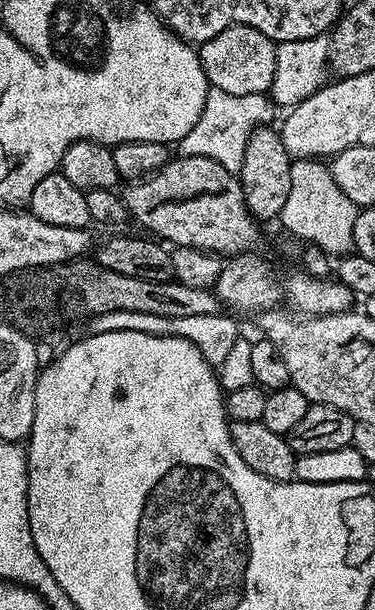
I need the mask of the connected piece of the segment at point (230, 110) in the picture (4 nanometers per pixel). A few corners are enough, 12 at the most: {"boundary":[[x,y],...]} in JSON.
{"boundary":[[207,87],[177,155],[237,174],[265,121],[263,94]]}

